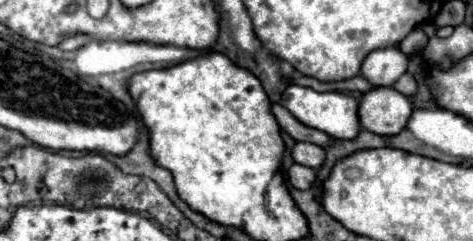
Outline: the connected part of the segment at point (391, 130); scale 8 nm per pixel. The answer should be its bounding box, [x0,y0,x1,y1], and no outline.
[359,88,413,136]

